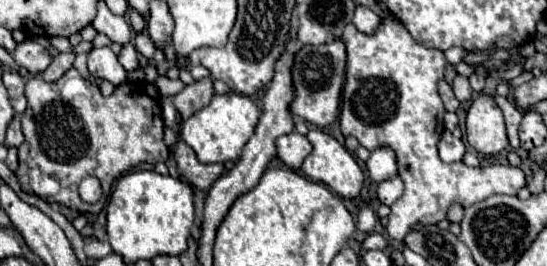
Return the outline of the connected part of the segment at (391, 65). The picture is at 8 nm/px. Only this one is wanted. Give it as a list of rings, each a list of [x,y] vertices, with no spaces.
[[[385,17],[379,31],[373,35],[359,33],[355,25],[347,25],[341,41],[347,49],[347,69],[343,85],[343,103],[341,103],[341,133],[345,137],[355,137],[365,149],[375,151],[379,147],[389,147],[397,155],[399,177],[405,183],[405,193],[391,205],[387,233],[389,237],[403,241],[403,237],[413,229],[413,225],[437,225],[447,217],[447,211],[453,203],[461,207],[471,207],[491,195],[515,195],[525,185],[525,175],[519,167],[511,165],[485,165],[485,167],[467,167],[463,161],[445,163],[439,159],[437,143],[443,133],[443,115],[445,107],[437,91],[437,83],[443,79],[445,55],[437,49],[427,49],[419,45],[409,31],[393,17]]]

